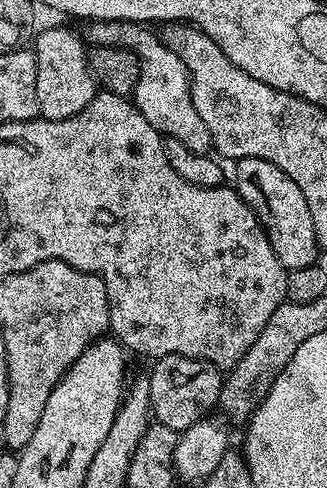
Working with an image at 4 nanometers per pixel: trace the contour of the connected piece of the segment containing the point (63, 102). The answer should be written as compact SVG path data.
M52 26L35 35L36 55L36 99L40 109L39 117L46 120L66 120L78 116L98 92L98 83L88 67L89 51L84 50L86 42L64 26Z

